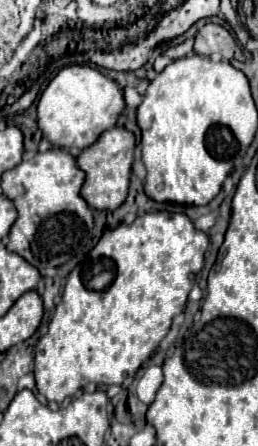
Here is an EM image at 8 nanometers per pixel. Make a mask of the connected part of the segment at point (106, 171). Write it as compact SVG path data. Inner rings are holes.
M114 127L102 133L102 137L90 147L84 149L78 157L80 169L86 173L86 183L82 187L82 197L88 201L90 207L98 211L114 211L118 209L130 189L130 175L132 175L132 163L134 163L134 149L136 149L136 137L126 127Z

